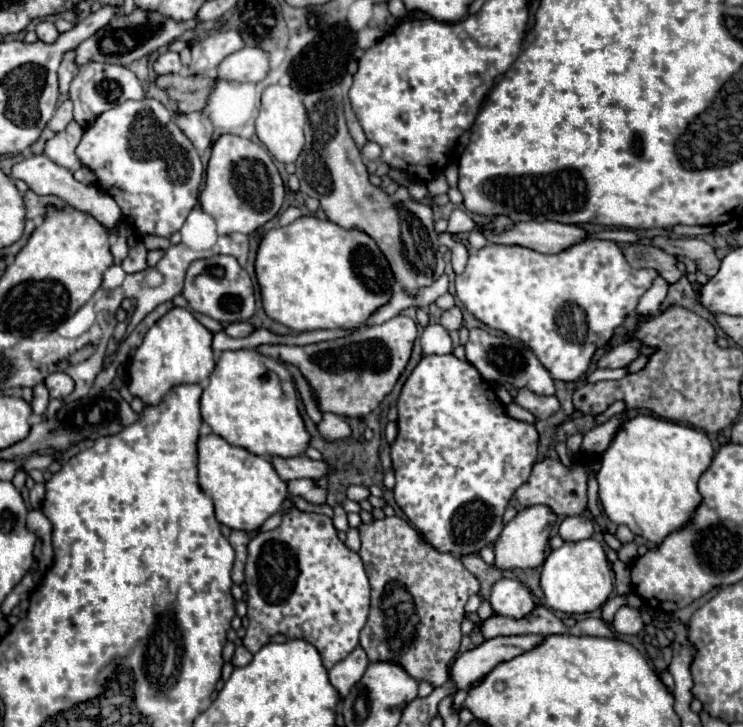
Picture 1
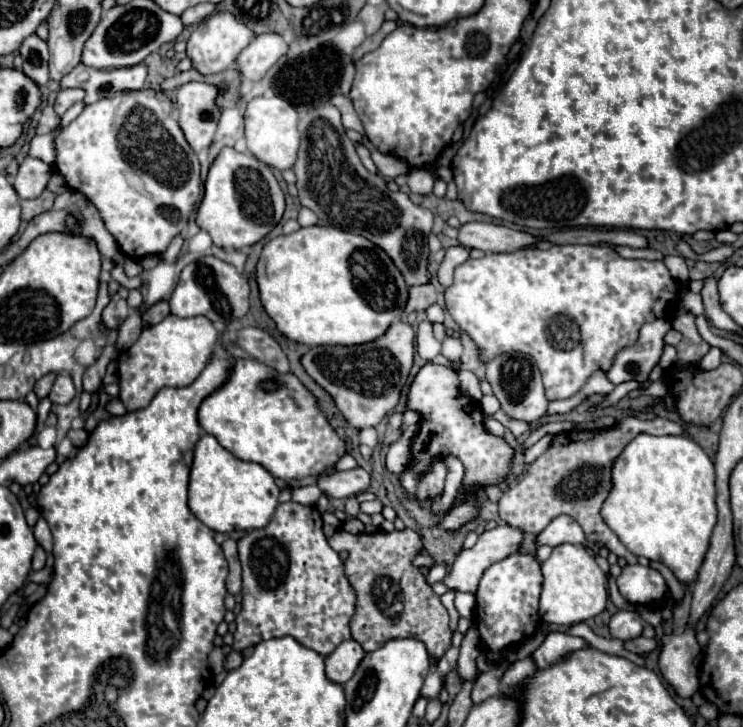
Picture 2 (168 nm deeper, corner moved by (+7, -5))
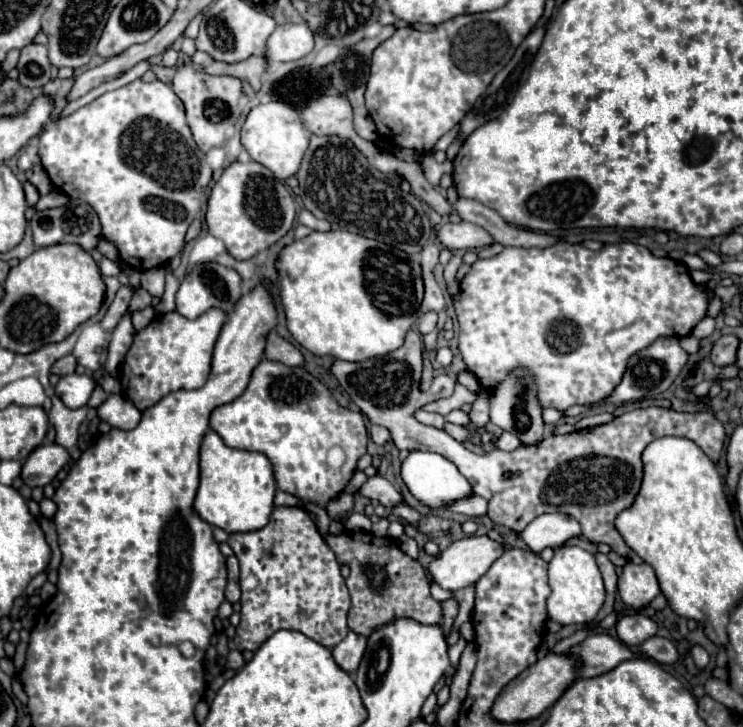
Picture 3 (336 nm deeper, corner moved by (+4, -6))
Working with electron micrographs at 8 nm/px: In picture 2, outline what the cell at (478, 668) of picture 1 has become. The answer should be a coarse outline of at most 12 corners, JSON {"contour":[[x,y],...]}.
{"contour":[[549,633],[533,653],[539,669],[561,663],[589,643],[567,633]]}

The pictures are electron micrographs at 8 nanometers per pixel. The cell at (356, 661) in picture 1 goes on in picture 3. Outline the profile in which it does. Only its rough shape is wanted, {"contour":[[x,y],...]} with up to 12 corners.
{"contour":[[348,632],[332,648],[332,658],[344,672],[358,668],[366,638]]}

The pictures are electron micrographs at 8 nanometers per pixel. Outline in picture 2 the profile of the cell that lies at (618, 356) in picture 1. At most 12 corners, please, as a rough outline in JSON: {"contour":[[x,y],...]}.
{"contour":[[665,319],[643,325],[639,341],[617,353],[607,379],[649,383],[659,363]]}

